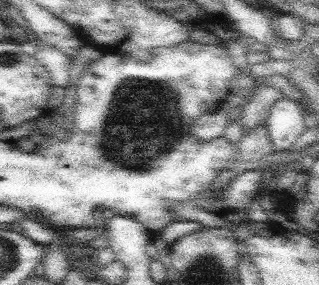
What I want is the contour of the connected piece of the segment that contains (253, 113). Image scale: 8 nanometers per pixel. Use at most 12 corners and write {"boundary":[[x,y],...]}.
{"boundary":[[260,83],[240,109],[244,135],[268,121],[270,107],[286,99],[270,83]]}

